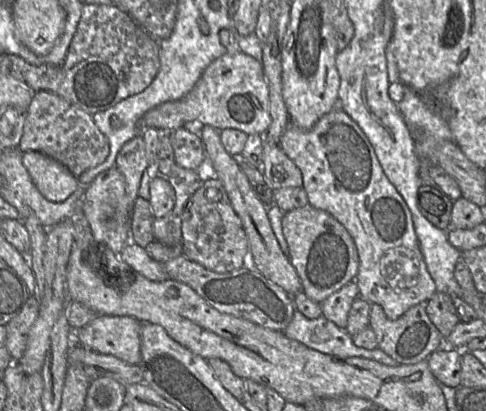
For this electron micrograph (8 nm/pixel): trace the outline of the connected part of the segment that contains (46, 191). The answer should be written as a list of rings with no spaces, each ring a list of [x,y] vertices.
[[[24,152],[22,162],[38,191],[51,202],[65,201],[80,186],[64,165],[40,152]]]

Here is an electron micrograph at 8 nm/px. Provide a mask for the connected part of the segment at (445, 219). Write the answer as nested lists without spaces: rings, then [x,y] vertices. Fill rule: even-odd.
[[[421,185],[417,205],[421,214],[436,228],[448,231],[453,200],[437,186]]]

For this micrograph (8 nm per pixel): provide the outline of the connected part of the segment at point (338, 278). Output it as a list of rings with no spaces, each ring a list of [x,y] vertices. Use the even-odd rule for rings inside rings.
[[[307,204],[285,213],[282,227],[289,249],[288,258],[309,299],[322,303],[355,279],[359,267],[355,243],[346,228],[331,214]]]

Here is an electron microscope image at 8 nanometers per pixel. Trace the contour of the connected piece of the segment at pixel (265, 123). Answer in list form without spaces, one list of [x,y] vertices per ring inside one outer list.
[[[242,51],[225,53],[204,69],[187,95],[148,110],[139,120],[139,127],[143,131],[148,128],[173,131],[188,122],[210,125],[218,131],[232,128],[247,135],[264,135],[271,125],[271,115],[269,89],[262,63]]]

